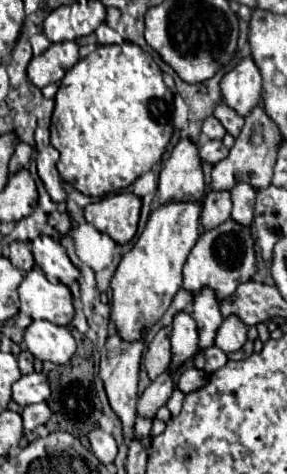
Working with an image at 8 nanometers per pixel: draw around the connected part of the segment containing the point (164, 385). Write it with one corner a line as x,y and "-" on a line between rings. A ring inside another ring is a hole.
165,371
143,391
141,399
137,401
137,413
153,419
157,409
167,403
171,393
173,393
173,379
171,379
171,373

